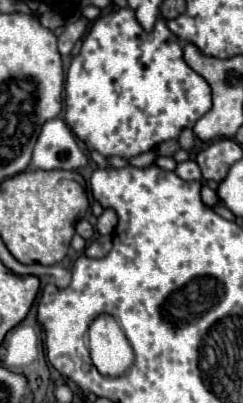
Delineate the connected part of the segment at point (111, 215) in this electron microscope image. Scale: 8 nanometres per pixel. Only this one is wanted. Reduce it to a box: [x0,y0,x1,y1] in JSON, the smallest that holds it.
[95,209,117,235]

